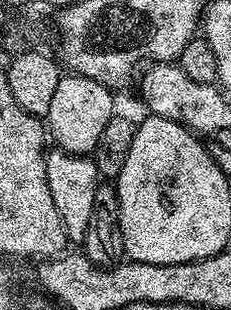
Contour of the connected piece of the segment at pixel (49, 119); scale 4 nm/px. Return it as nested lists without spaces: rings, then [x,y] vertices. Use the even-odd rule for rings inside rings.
[[[63,74],[52,96],[52,105],[48,105],[48,113],[44,117],[44,127],[49,138],[58,142],[55,143],[57,150],[89,156],[96,149],[96,141],[100,141],[100,133],[104,133],[104,125],[108,125],[110,118],[116,114],[114,95],[111,88],[100,81],[92,81],[92,77]]]

